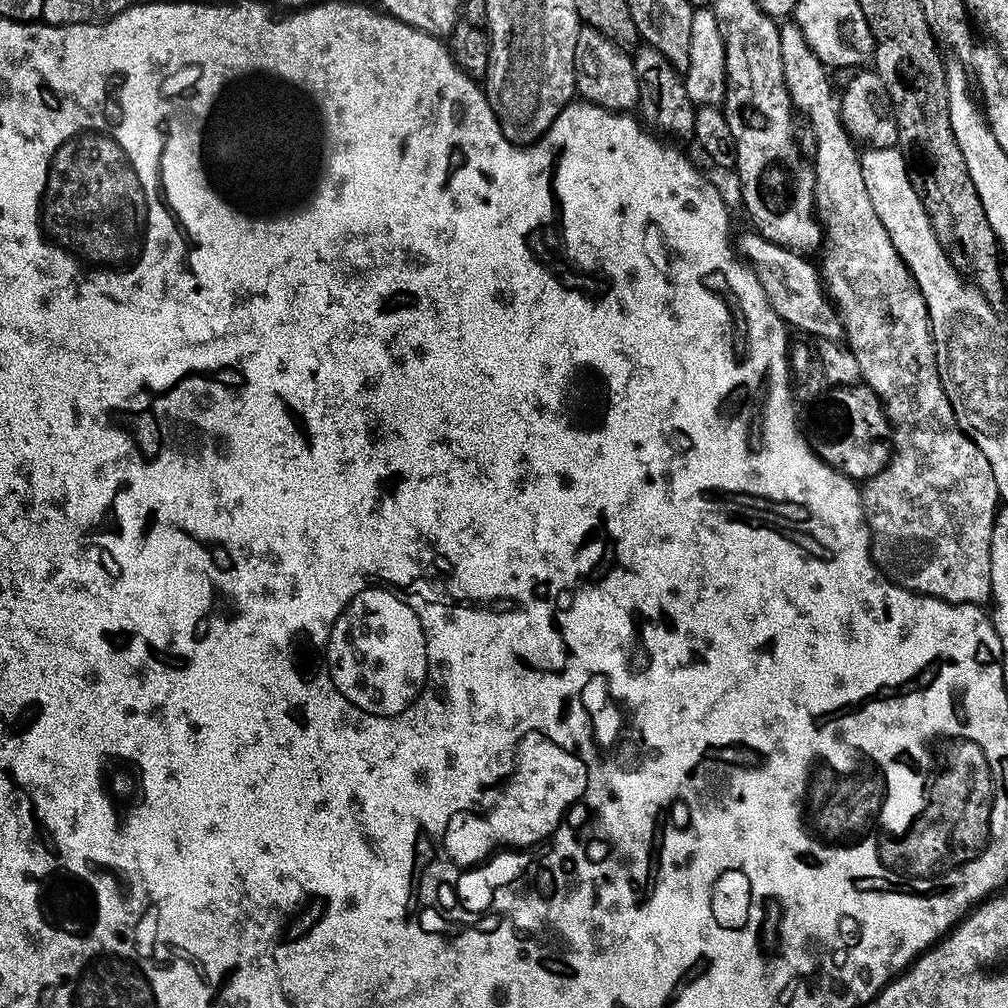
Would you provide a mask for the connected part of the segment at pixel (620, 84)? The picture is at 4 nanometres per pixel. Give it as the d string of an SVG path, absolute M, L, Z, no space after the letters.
M584 26L578 34L578 46L574 46L574 62L576 63L576 91L587 103L597 104L599 108L607 108L617 114L627 113L639 105L638 78L634 74L632 56L625 49L610 42L593 28Z

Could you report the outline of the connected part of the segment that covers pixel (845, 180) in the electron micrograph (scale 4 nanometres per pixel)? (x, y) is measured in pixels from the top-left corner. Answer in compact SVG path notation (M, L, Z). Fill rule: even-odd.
M794 22L785 23L780 28L780 45L782 46L782 74L786 82L786 90L792 99L792 107L797 113L804 115L803 119L813 128L817 138L817 154L814 157L814 171L816 174L816 212L818 219L826 229L826 239L822 244L824 252L824 265L819 265L818 271L824 281L824 290L829 300L836 306L836 313L844 324L844 336L847 347L852 352L860 367L863 383L875 392L876 396L884 403L884 412L888 415L888 421L892 423L892 442L894 451L892 461L882 469L874 478L863 481L862 495L864 498L864 517L868 519L868 533L872 539L872 560L880 568L881 572L894 581L900 588L908 592L915 592L918 596L933 596L939 600L945 600L951 604L975 604L984 606L989 603L992 594L990 582L990 534L994 530L994 518L996 509L1001 503L998 482L994 482L994 470L990 470L990 462L986 462L986 454L974 446L974 442L958 426L954 410L944 393L944 387L940 381L940 371L936 365L936 344L932 341L932 327L928 317L928 307L924 301L924 295L918 290L914 278L908 272L908 266L894 250L894 242L890 242L890 234L886 226L882 224L882 218L874 210L874 202L870 198L870 190L866 186L866 178L860 169L861 153L856 152L854 143L844 124L840 120L840 102L838 92L832 89L832 80L829 69L810 50L806 38L802 38L802 30Z

